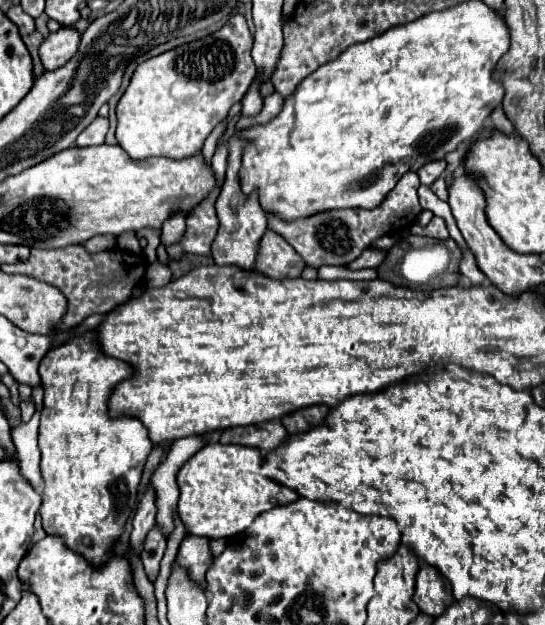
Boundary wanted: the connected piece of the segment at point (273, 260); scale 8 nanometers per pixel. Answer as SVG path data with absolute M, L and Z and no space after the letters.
M266 230L260 238L254 268L272 278L296 278L304 270L304 260L284 238L272 230Z

